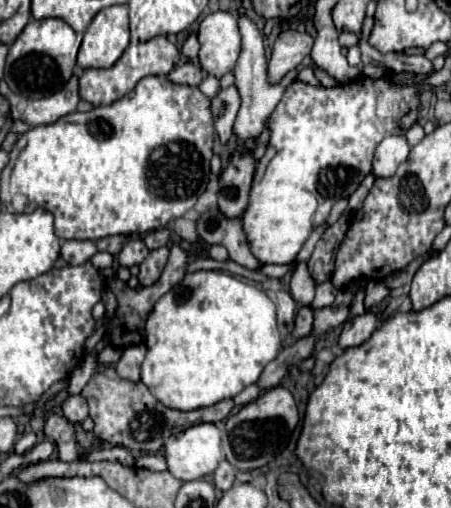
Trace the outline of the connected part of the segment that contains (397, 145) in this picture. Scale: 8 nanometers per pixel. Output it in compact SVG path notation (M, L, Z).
M387 136L375 150L373 176L389 178L395 174L397 166L409 156L409 144L403 136Z

